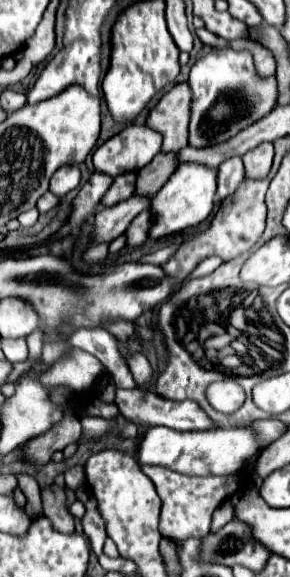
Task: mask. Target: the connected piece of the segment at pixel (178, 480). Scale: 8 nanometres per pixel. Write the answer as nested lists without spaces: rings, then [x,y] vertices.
[[[142,465],[142,471],[152,479],[162,499],[160,533],[168,539],[206,536],[210,530],[210,519],[214,509],[240,489],[236,485],[230,485],[230,477],[190,477],[166,467],[152,467],[152,465]]]

